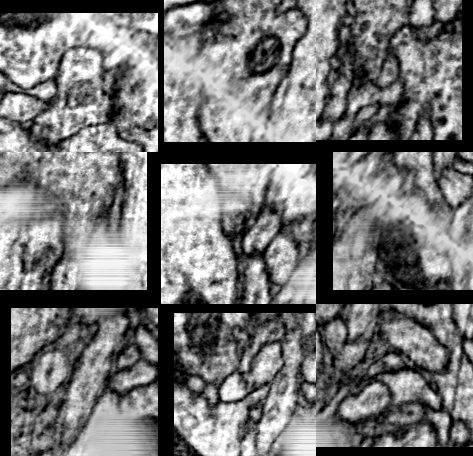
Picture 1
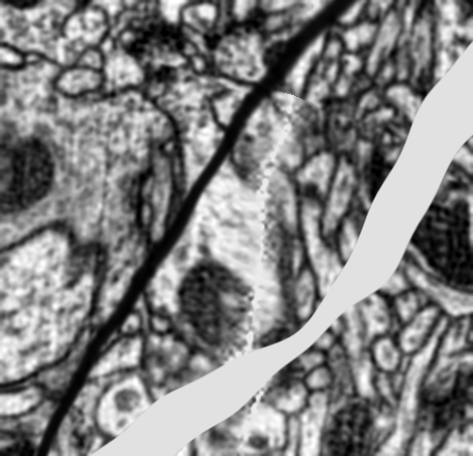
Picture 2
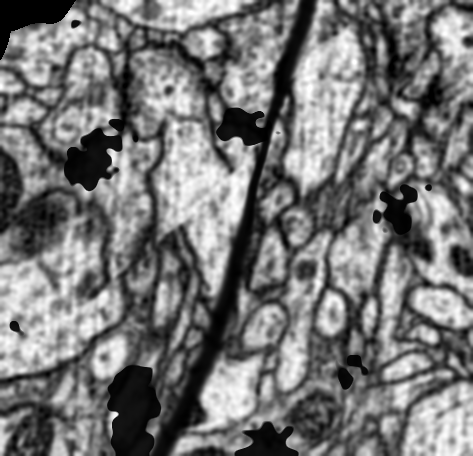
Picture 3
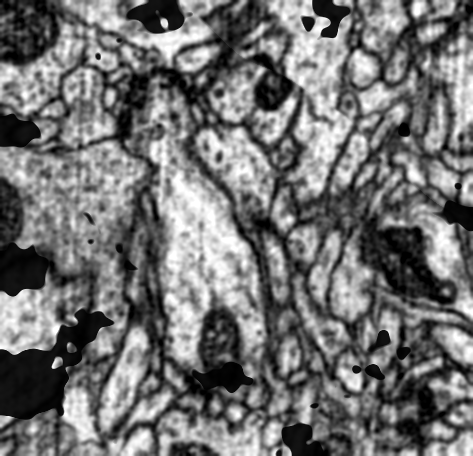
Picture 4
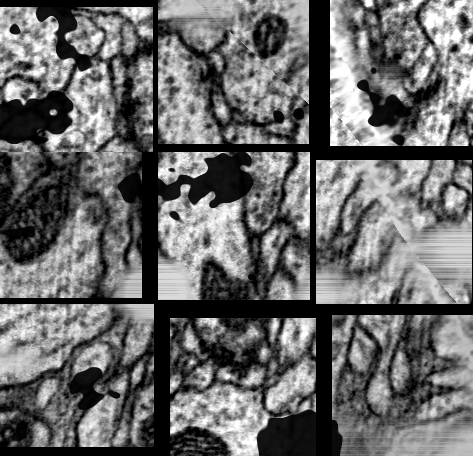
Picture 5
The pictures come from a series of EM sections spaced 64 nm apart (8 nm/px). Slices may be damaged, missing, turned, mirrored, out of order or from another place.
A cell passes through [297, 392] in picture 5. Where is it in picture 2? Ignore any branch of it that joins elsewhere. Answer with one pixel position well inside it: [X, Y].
[305, 297]

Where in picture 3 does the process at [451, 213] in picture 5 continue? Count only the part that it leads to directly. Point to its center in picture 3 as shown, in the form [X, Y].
[467, 190]

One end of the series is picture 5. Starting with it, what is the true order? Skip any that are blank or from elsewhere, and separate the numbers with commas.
5, 3, 1, 4, 2

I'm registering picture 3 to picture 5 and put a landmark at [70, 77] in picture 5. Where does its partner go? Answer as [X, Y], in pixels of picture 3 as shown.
[63, 69]

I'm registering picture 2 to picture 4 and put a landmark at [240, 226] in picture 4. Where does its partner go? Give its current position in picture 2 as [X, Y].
[242, 173]

